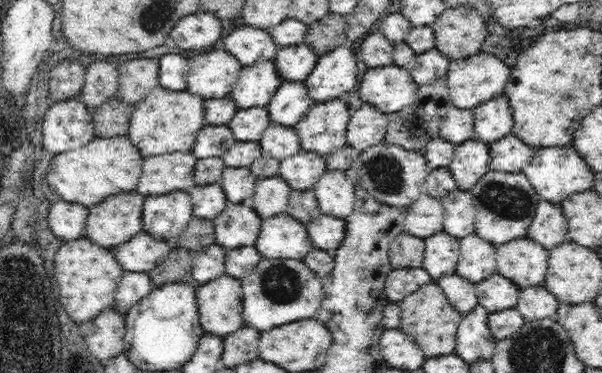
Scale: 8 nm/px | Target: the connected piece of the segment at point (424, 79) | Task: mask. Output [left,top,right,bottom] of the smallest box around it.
[408,46,452,86]

